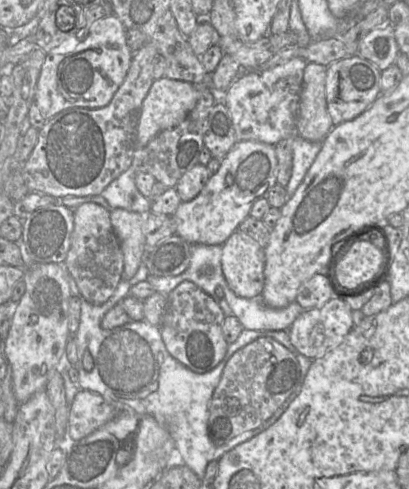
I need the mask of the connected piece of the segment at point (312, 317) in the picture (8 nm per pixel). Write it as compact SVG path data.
M335 297L321 307L304 310L291 324L288 334L292 345L299 353L310 359L320 359L352 330L356 321L356 312L350 308L345 299Z

